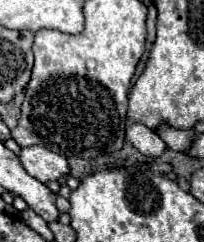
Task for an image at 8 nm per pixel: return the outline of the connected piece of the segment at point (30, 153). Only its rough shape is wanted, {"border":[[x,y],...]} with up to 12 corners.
{"border":[[43,146],[21,148],[21,166],[39,182],[69,174],[67,158]]}

